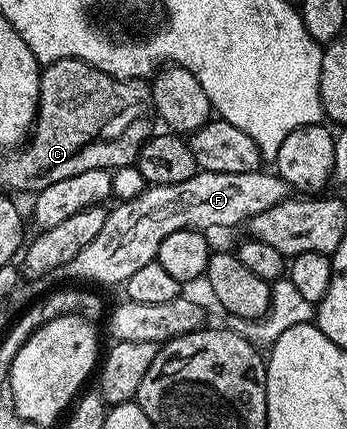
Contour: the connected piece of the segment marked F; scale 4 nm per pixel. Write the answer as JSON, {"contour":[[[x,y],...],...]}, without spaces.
{"contour":[[[265,169],[248,173],[199,170],[188,181],[180,181],[176,185],[147,186],[137,197],[119,202],[118,208],[107,214],[104,229],[100,229],[100,233],[96,233],[96,237],[92,237],[92,241],[88,241],[88,245],[84,245],[84,249],[80,249],[80,253],[65,264],[64,271],[74,278],[71,280],[86,285],[124,285],[136,269],[157,260],[160,241],[164,241],[168,233],[245,224],[255,215],[283,202],[291,191],[277,173],[270,172],[269,175]]]}

